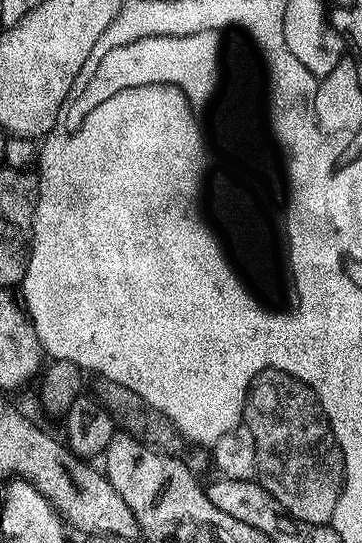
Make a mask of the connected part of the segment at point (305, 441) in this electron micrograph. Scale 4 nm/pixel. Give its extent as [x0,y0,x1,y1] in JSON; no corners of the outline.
[242,367,344,524]

